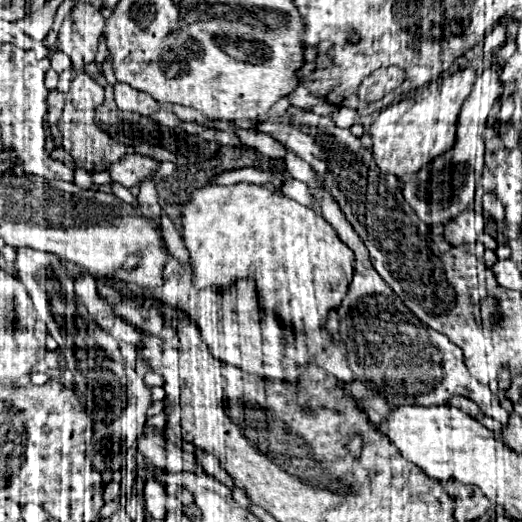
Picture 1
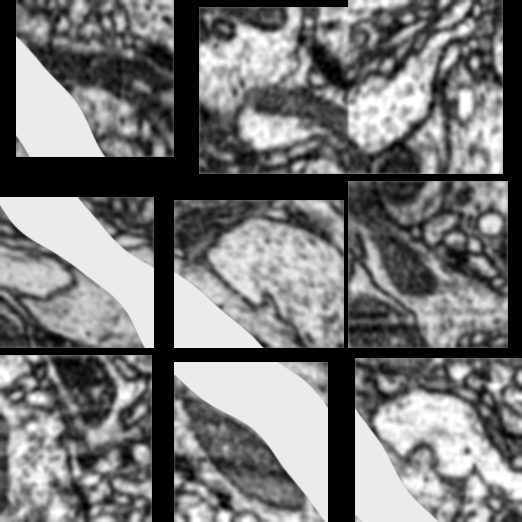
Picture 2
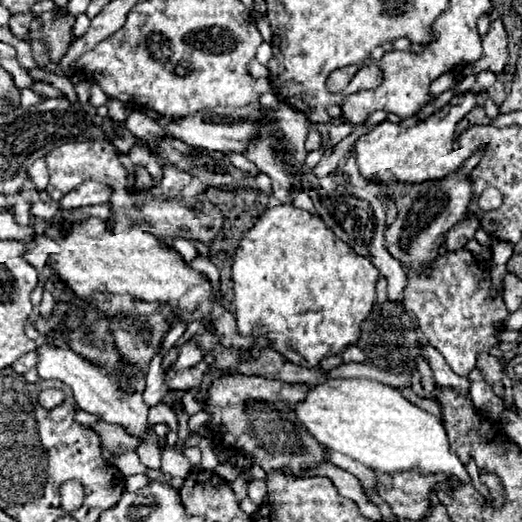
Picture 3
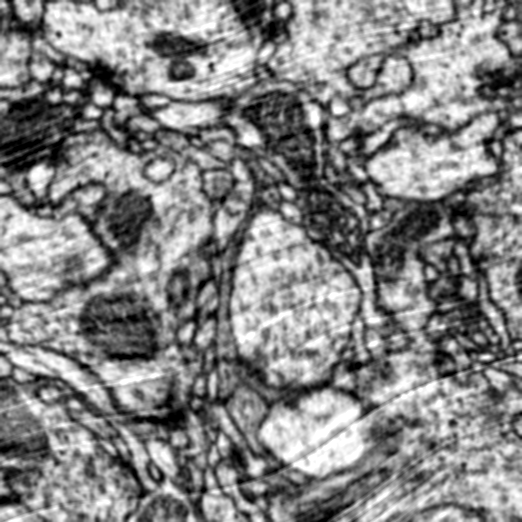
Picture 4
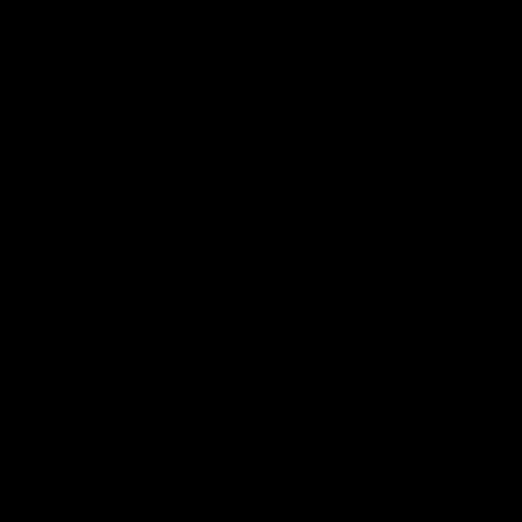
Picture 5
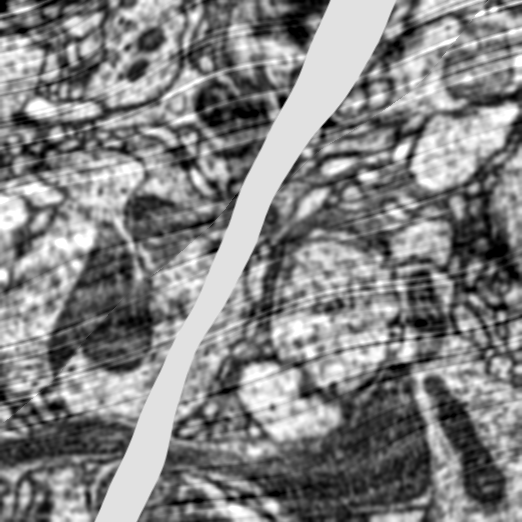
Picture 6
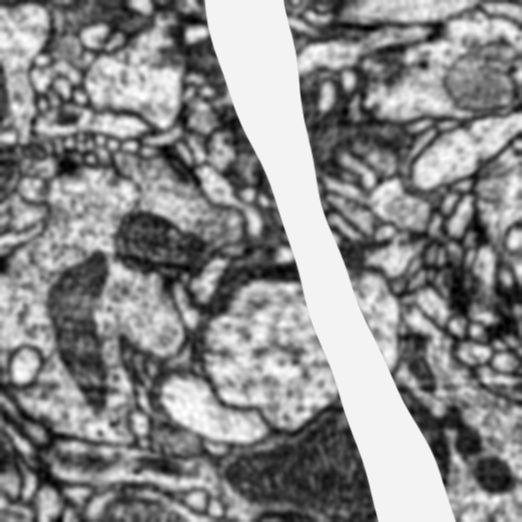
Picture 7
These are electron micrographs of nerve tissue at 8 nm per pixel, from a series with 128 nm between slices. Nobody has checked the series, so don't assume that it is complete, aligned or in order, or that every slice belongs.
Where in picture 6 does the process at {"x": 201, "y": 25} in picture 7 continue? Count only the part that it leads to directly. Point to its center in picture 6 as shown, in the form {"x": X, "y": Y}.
{"x": 218, "y": 108}

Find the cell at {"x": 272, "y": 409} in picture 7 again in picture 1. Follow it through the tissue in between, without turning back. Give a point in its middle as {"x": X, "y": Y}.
{"x": 300, "y": 262}

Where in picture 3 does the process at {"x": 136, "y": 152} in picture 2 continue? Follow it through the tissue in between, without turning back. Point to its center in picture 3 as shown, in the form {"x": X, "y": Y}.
{"x": 91, "y": 193}

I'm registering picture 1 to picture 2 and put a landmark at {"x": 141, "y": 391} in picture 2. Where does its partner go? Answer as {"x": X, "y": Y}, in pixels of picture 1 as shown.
{"x": 161, "y": 379}

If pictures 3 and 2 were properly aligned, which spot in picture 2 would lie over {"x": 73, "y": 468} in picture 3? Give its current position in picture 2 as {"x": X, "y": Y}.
{"x": 39, "y": 490}

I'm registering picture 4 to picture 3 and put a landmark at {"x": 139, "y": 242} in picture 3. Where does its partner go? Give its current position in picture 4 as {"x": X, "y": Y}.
{"x": 122, "y": 245}

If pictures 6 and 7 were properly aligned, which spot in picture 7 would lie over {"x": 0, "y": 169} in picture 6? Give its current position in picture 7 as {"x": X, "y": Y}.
{"x": 0, "y": 179}

